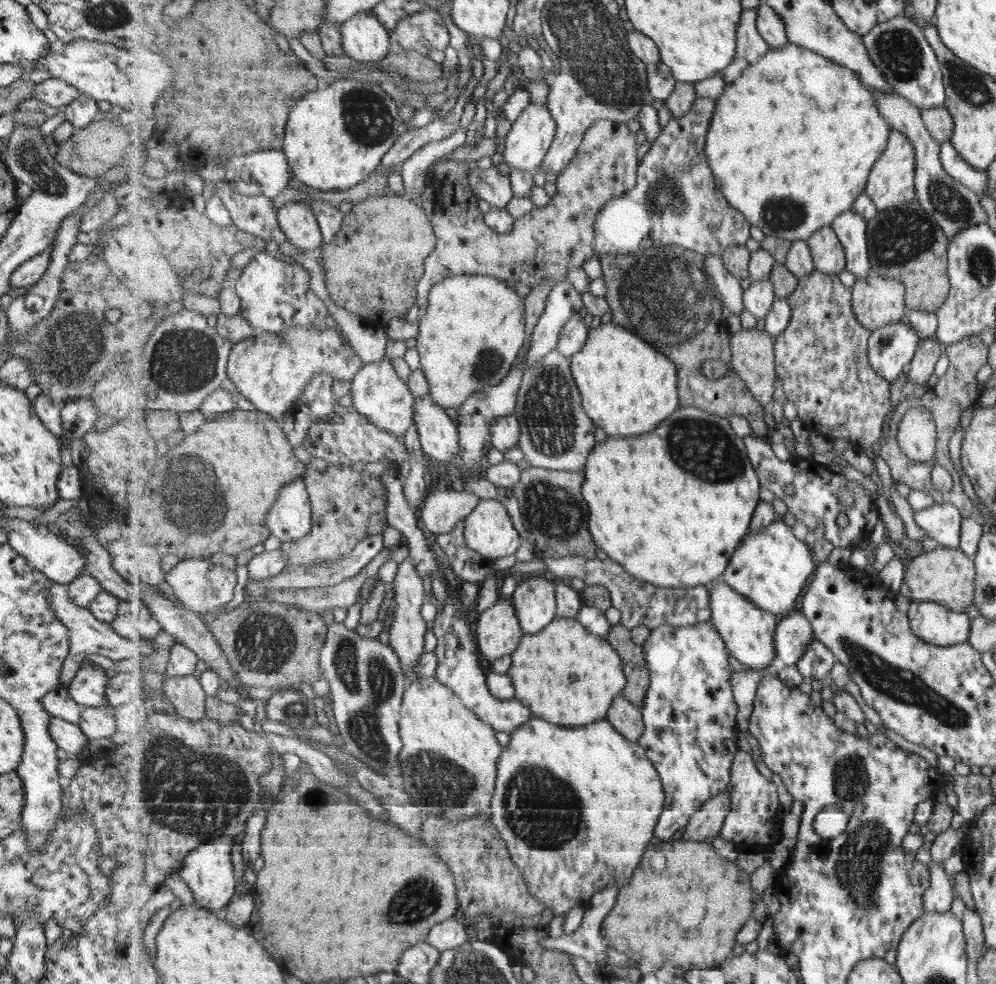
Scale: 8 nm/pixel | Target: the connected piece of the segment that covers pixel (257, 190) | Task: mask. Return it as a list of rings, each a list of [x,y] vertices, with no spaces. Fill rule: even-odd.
[[[265,150],[265,152],[253,152],[247,156],[235,156],[229,162],[227,168],[227,180],[231,182],[233,190],[241,194],[251,194],[251,196],[261,196],[265,194],[270,199],[277,198],[283,194],[283,190],[291,184],[292,171],[284,150]]]

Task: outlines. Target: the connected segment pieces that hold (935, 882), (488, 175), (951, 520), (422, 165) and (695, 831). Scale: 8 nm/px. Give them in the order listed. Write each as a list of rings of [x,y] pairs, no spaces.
[[[932,861],[931,884],[924,892],[924,907],[926,912],[950,912],[953,904],[953,884],[942,864]]]
[[[475,167],[468,175],[474,194],[483,201],[505,208],[513,200],[512,183],[505,184],[501,173]]]
[[[935,503],[914,515],[916,525],[939,545],[960,549],[962,543],[962,513],[950,503]]]
[[[468,127],[458,128],[451,136],[439,142],[431,142],[423,146],[401,165],[401,180],[406,191],[421,190],[427,183],[428,168],[437,160],[451,156],[467,142]]]
[[[728,790],[716,794],[703,804],[690,823],[680,833],[681,838],[694,841],[712,841],[719,838],[727,815],[731,812],[731,795]]]

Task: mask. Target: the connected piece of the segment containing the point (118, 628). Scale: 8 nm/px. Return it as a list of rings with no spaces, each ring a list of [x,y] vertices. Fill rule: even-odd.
[[[119,600],[116,618],[109,624],[113,632],[125,639],[155,641],[163,632],[161,624],[153,616],[144,601]]]

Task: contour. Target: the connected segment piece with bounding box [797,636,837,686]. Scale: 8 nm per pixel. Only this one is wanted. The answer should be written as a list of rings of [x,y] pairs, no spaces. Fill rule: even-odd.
[[[815,636],[814,642],[807,647],[806,654],[797,665],[804,678],[815,686],[815,680],[827,677],[836,662],[833,651]]]

